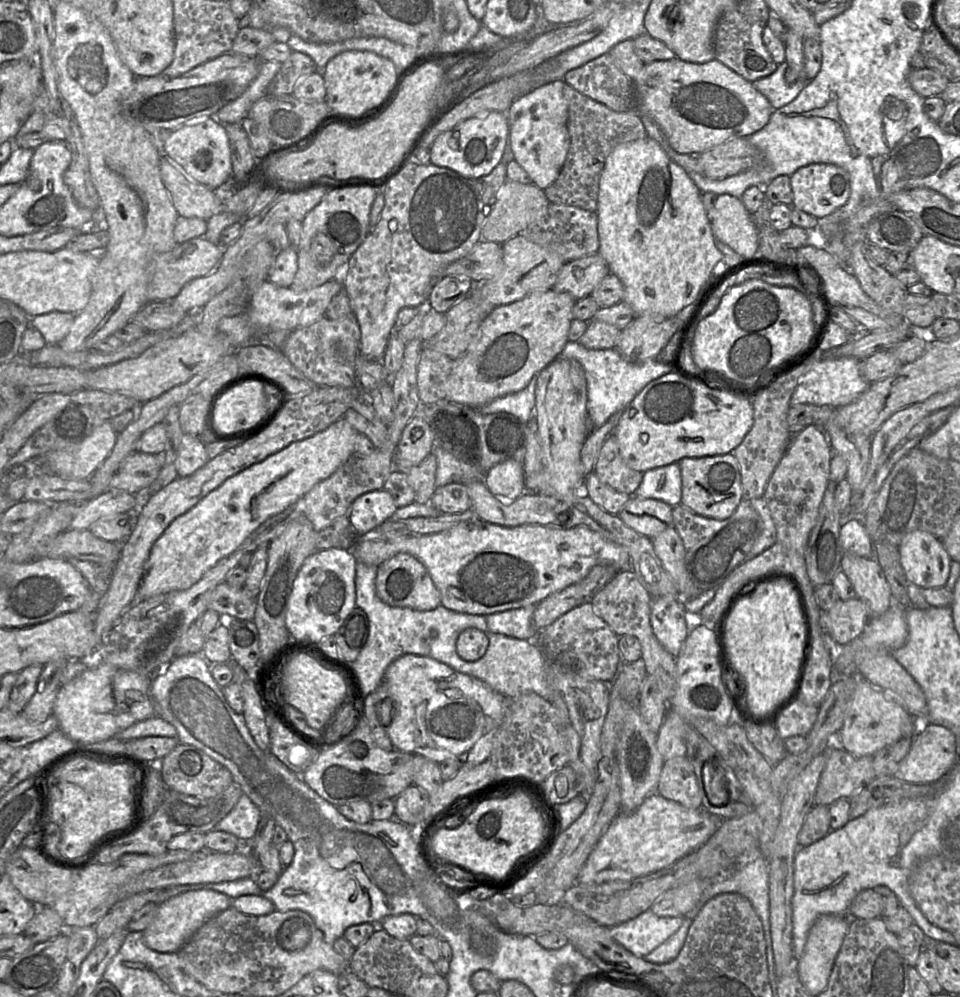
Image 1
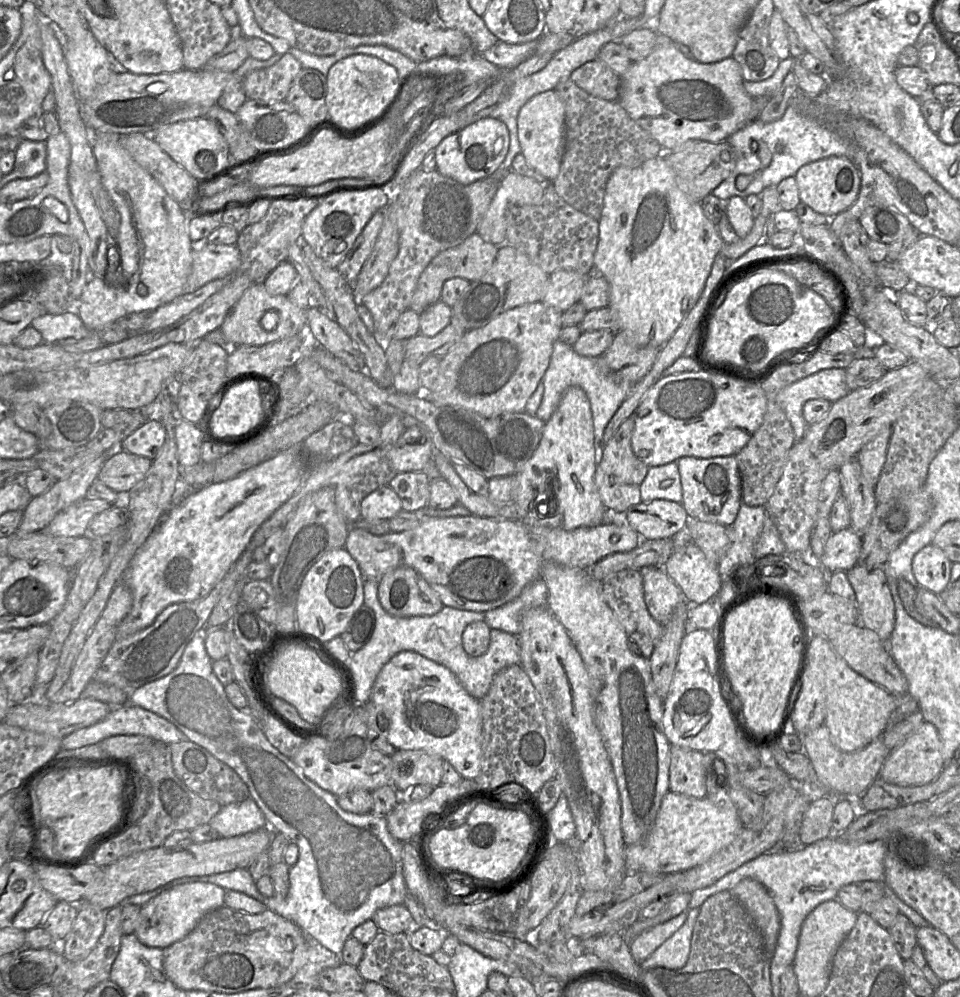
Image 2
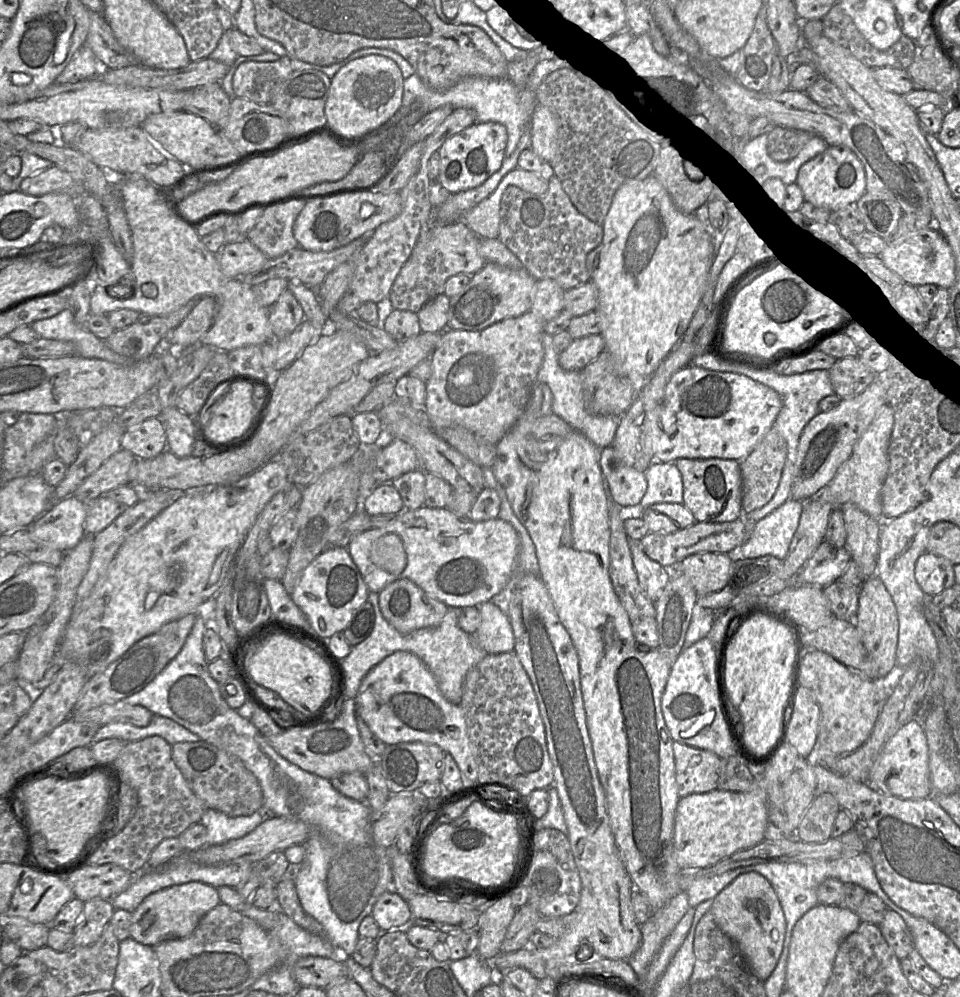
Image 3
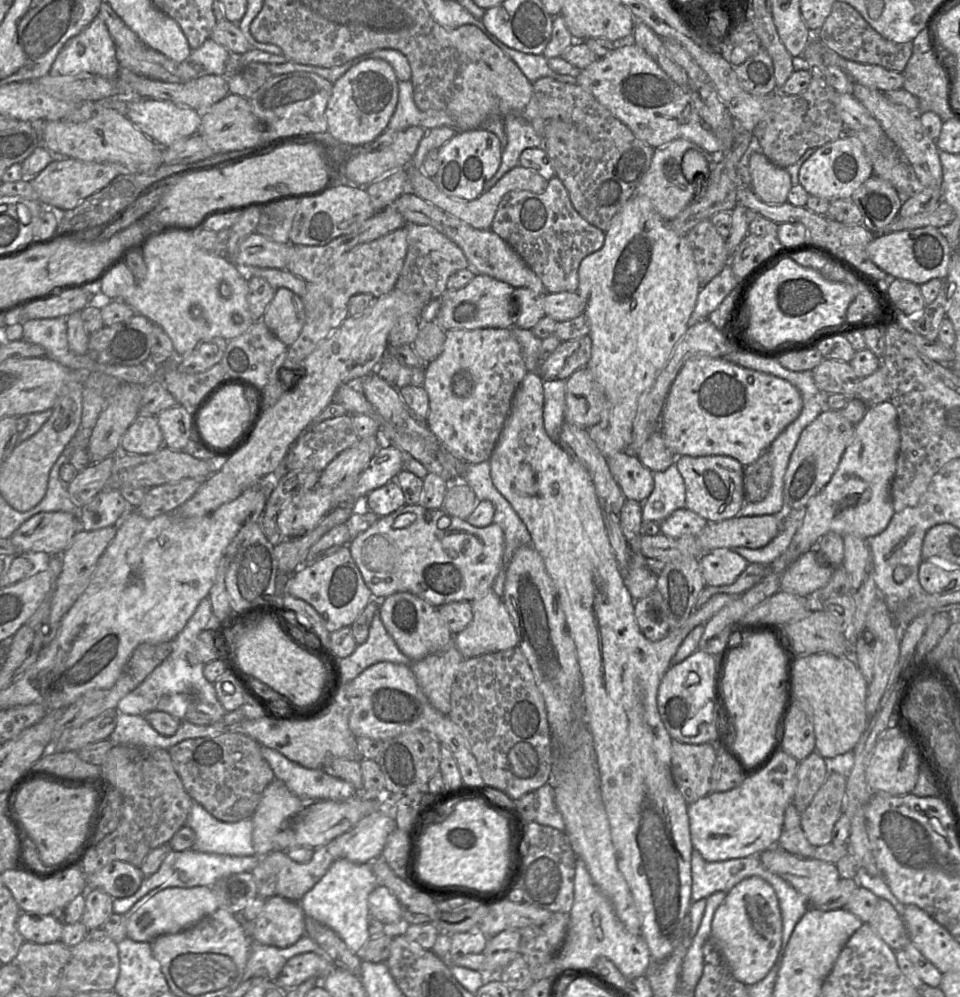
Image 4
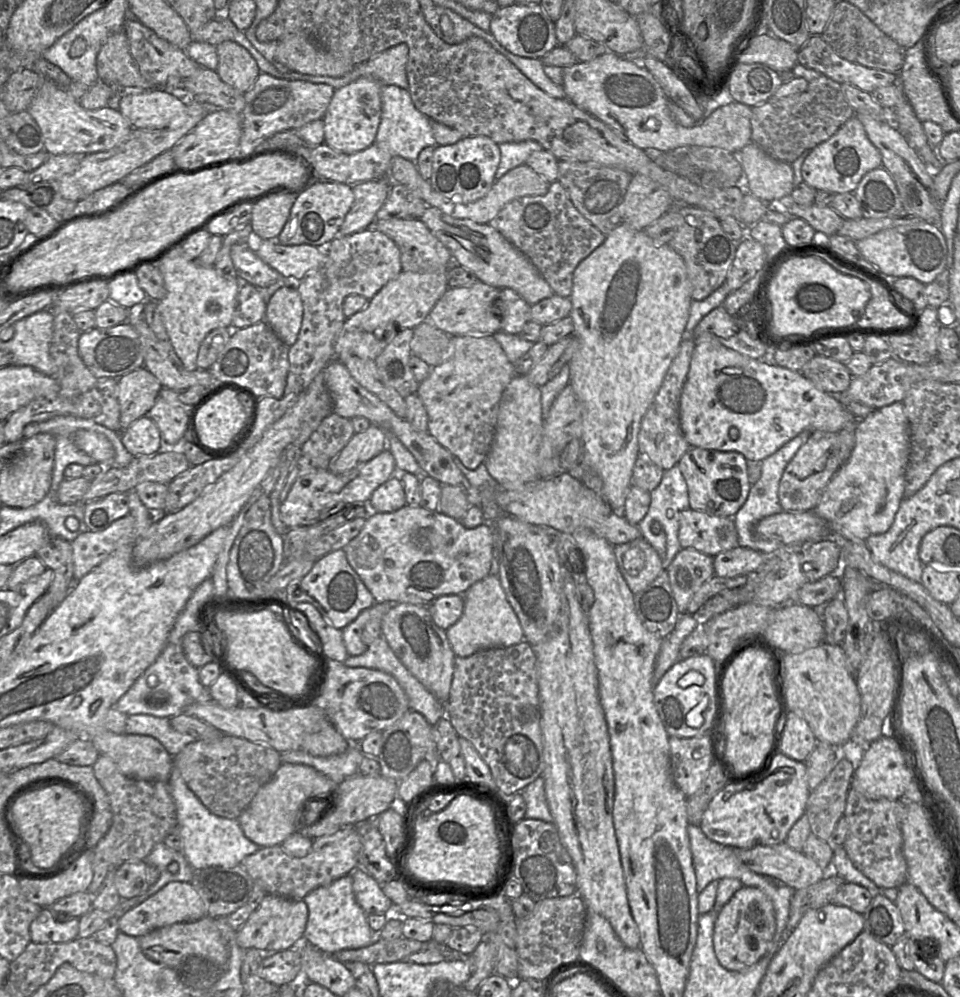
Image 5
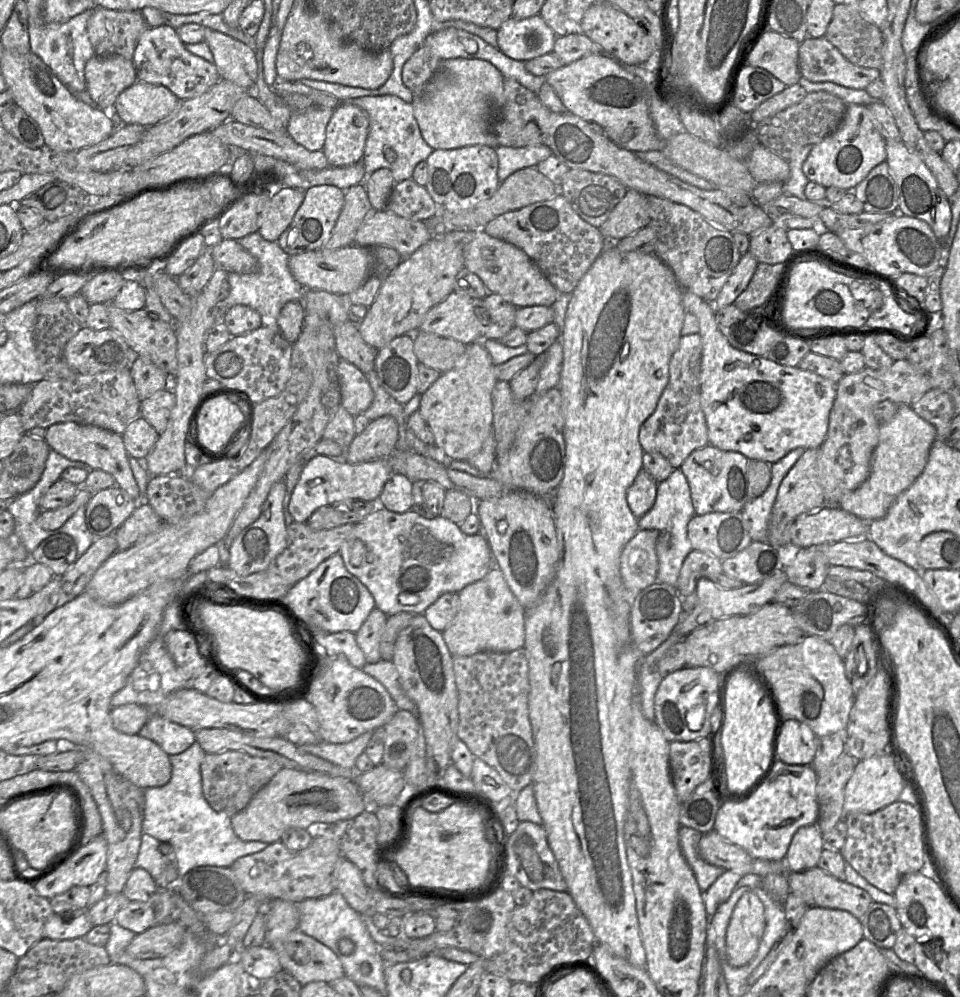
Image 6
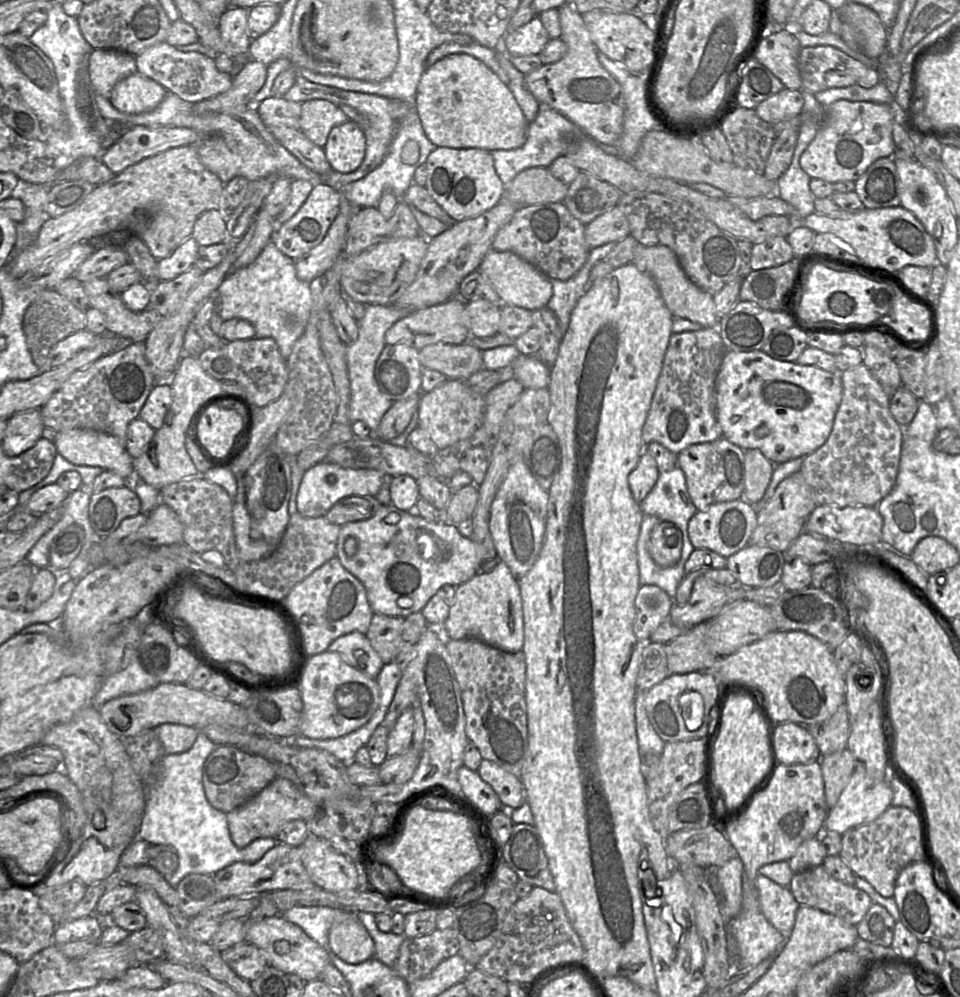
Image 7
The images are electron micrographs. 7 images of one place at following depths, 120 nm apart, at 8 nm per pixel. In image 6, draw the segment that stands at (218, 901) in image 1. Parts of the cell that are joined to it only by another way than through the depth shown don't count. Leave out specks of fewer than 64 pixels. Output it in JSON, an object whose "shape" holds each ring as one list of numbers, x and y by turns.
{"shape":[[126,902,117,912,114,923,120,927,141,934,155,926,155,912,148,902]]}

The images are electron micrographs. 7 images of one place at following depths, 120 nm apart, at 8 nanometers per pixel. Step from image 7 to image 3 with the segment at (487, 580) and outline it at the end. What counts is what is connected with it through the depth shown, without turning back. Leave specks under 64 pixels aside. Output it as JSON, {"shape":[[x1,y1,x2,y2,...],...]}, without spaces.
{"shape":[[491,601,476,607,479,607,481,622,471,636,477,645,488,654,513,652,515,642,508,615]]}

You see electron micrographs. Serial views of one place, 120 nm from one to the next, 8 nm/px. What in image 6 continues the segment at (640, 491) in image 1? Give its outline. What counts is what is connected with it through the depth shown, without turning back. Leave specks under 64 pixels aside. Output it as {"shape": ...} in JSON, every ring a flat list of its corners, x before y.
{"shape":[[680,468,674,469,666,480,658,483,653,506,638,520,639,529,659,531,655,542,658,558,656,582,666,583,676,588,683,561,692,550,687,537,687,525,694,515,690,487,686,477]]}

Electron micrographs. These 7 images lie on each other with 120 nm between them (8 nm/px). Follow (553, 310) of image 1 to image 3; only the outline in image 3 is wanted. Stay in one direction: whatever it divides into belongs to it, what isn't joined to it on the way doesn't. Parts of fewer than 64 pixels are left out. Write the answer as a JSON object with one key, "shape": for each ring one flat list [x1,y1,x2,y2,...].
{"shape":[[532,311,518,317,496,322,483,330,466,331,445,329,432,352,432,374,426,383,427,412,434,429,461,426,479,439,496,445,522,415,537,382,537,374,544,358,542,333,543,321]]}

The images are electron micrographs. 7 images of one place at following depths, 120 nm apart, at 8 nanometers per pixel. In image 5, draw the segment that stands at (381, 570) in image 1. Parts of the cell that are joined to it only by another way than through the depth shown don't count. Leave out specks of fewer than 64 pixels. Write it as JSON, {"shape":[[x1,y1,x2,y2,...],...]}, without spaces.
{"shape":[[398,603,394,605,383,617,382,619,382,634,384,635,386,641,388,642,390,648,395,653,397,658,400,660,400,662,406,667,406,669,426,688,428,689,435,698,442,704,445,705,445,715,446,715,446,703,449,698,450,694,450,688,452,683,452,677,454,672,454,660,455,660,455,654,451,648,451,645,448,641,446,630,440,628,435,624,435,622,432,619,432,616,429,612,428,607,425,606,419,606,415,604,410,603]]}

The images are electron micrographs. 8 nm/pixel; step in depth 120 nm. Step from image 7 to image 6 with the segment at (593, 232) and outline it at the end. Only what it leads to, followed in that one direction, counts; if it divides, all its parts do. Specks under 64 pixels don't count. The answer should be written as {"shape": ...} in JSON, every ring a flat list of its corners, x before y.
{"shape":[[628,189,599,229,606,240,619,241,649,224,647,196]]}

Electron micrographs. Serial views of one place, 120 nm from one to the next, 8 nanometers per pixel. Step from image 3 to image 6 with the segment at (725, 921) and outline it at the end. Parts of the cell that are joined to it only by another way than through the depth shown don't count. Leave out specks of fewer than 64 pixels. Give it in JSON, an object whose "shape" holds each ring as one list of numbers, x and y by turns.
{"shape":[[753,890,737,902,726,931,726,959,731,966,747,964,756,954,766,926,765,908]]}

